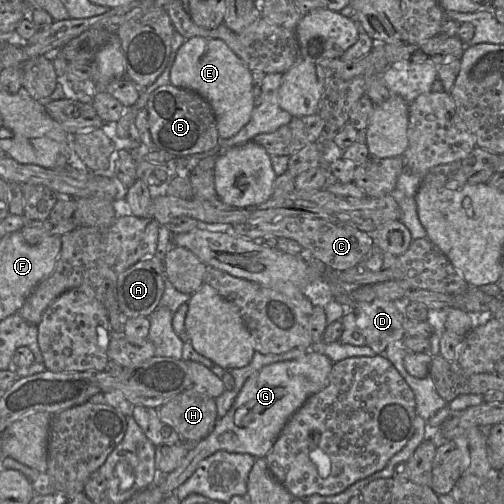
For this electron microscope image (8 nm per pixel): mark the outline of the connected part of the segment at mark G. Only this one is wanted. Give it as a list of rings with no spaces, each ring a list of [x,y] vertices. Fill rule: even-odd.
[[[307,352],[304,356],[264,366],[250,376],[239,391],[232,407],[224,417],[217,420],[211,433],[197,442],[193,449],[189,450],[177,469],[166,475],[158,475],[158,485],[164,498],[174,494],[175,490],[183,484],[196,470],[200,461],[217,451],[230,453],[247,453],[255,458],[266,457],[276,439],[280,435],[290,417],[308,400],[328,385],[333,362],[325,355],[316,352]]]

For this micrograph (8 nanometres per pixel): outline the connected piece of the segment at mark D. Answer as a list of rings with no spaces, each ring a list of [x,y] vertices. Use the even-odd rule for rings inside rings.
[[[375,299],[357,304],[355,310],[348,310],[355,311],[357,326],[377,355],[382,355],[390,343],[402,342],[406,337],[403,327],[405,302]]]

